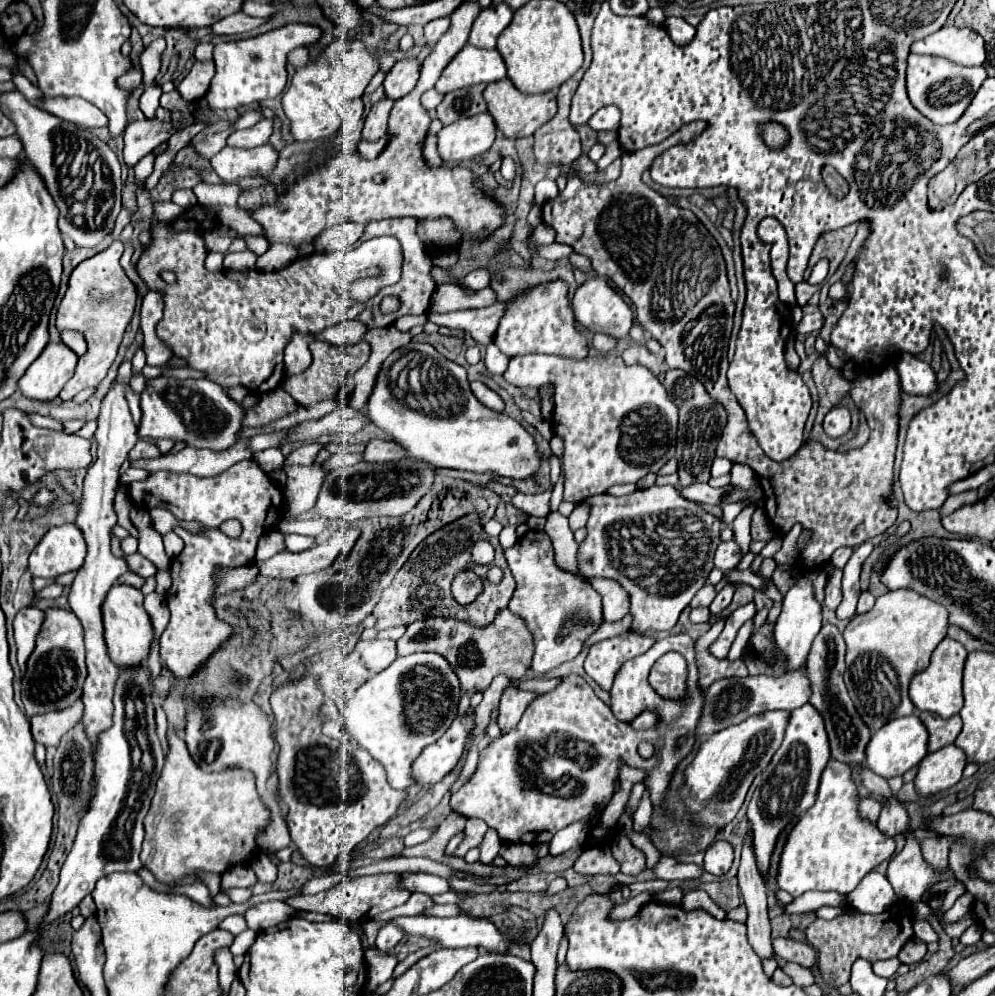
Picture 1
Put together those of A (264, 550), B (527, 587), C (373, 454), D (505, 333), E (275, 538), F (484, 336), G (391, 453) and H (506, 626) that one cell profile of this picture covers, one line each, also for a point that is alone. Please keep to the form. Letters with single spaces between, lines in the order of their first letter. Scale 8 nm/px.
A E
B
C G
D
F
H

